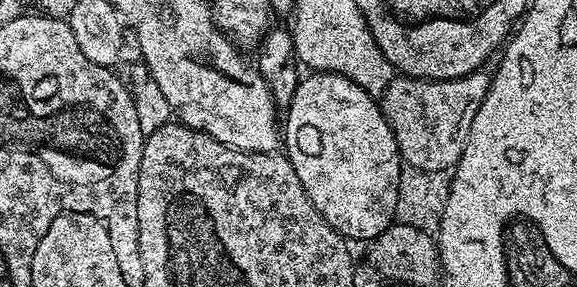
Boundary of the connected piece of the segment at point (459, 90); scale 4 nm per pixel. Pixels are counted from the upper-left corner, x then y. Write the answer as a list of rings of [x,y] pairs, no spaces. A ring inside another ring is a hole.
[[[484,70],[453,80],[417,80],[403,74],[393,78],[378,103],[398,142],[401,161],[418,171],[455,169],[462,158],[470,126],[474,126],[474,114],[478,114],[478,106],[482,106],[491,81],[491,75]]]

